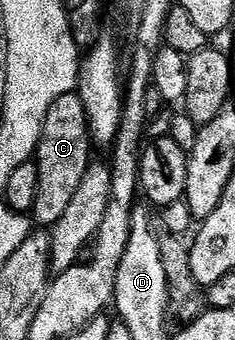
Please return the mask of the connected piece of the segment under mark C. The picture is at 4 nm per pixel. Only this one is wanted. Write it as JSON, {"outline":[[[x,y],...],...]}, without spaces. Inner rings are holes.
{"outline":[[[78,94],[61,97],[45,117],[39,146],[33,156],[33,161],[39,166],[37,201],[33,212],[36,224],[54,225],[58,219],[65,217],[65,209],[69,209],[69,201],[73,201],[73,193],[77,193],[92,162],[91,151],[93,152],[91,132],[87,130],[85,109],[79,104]]]}

